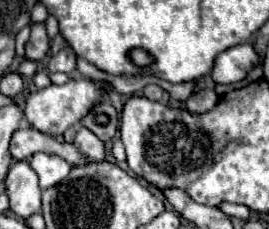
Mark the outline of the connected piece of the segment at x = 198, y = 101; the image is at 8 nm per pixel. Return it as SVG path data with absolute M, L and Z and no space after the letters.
M205 88L205 90L193 92L185 104L187 104L187 110L191 114L203 114L203 112L209 112L217 102L219 102L217 92Z

